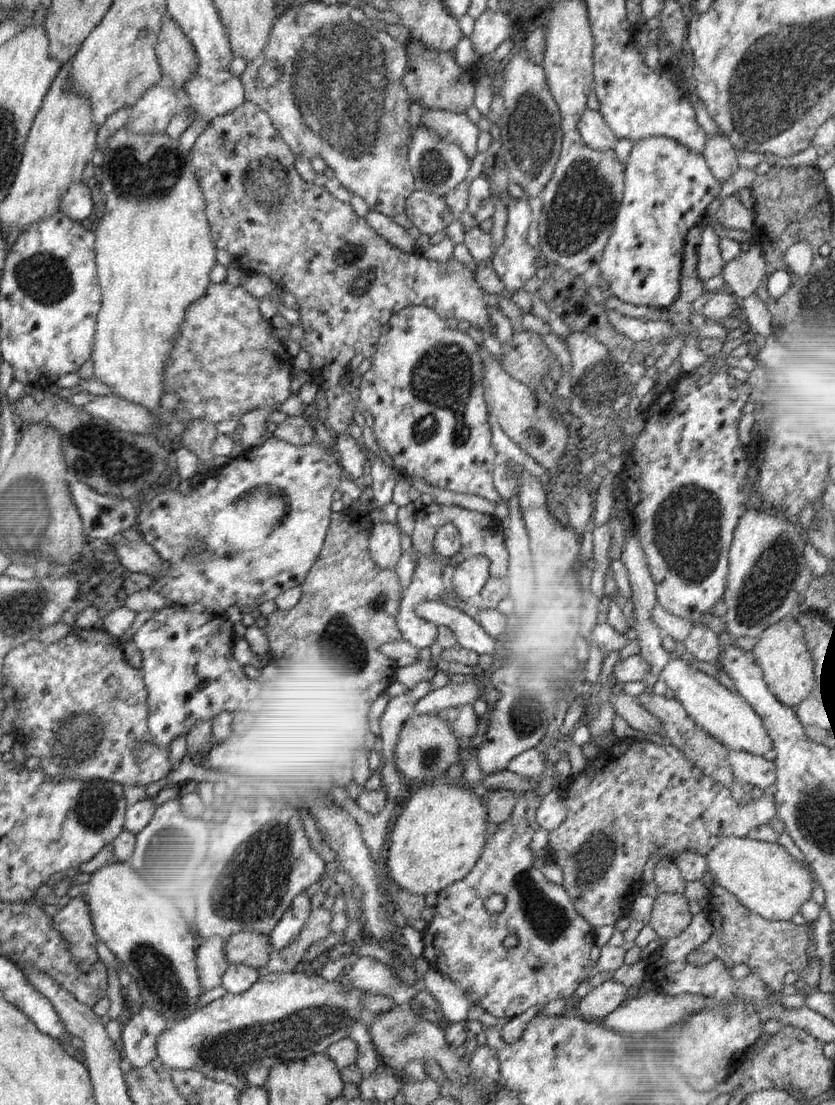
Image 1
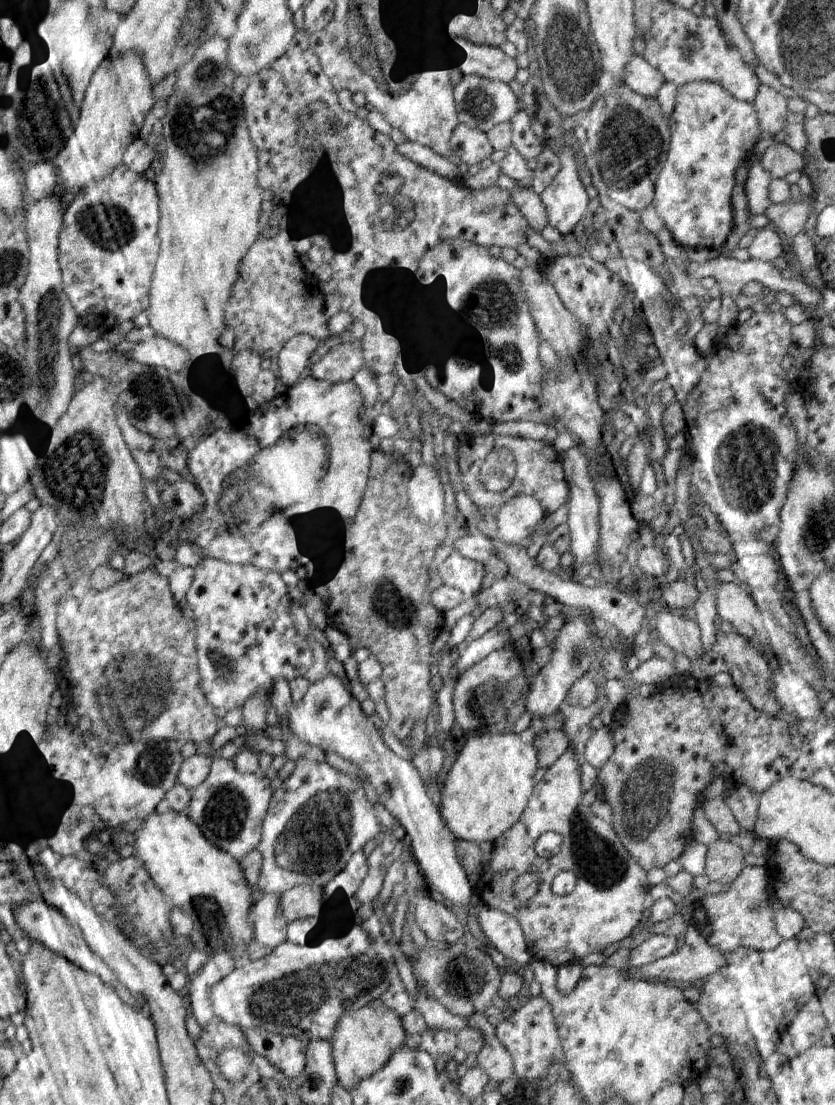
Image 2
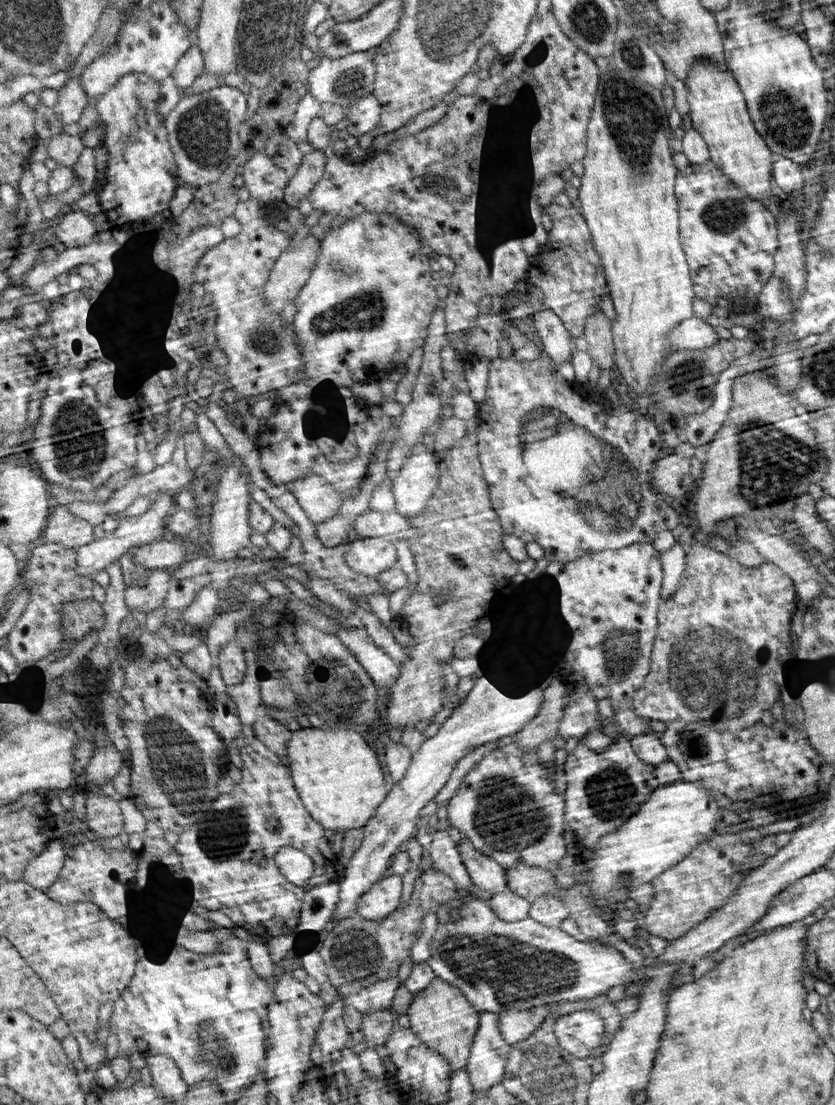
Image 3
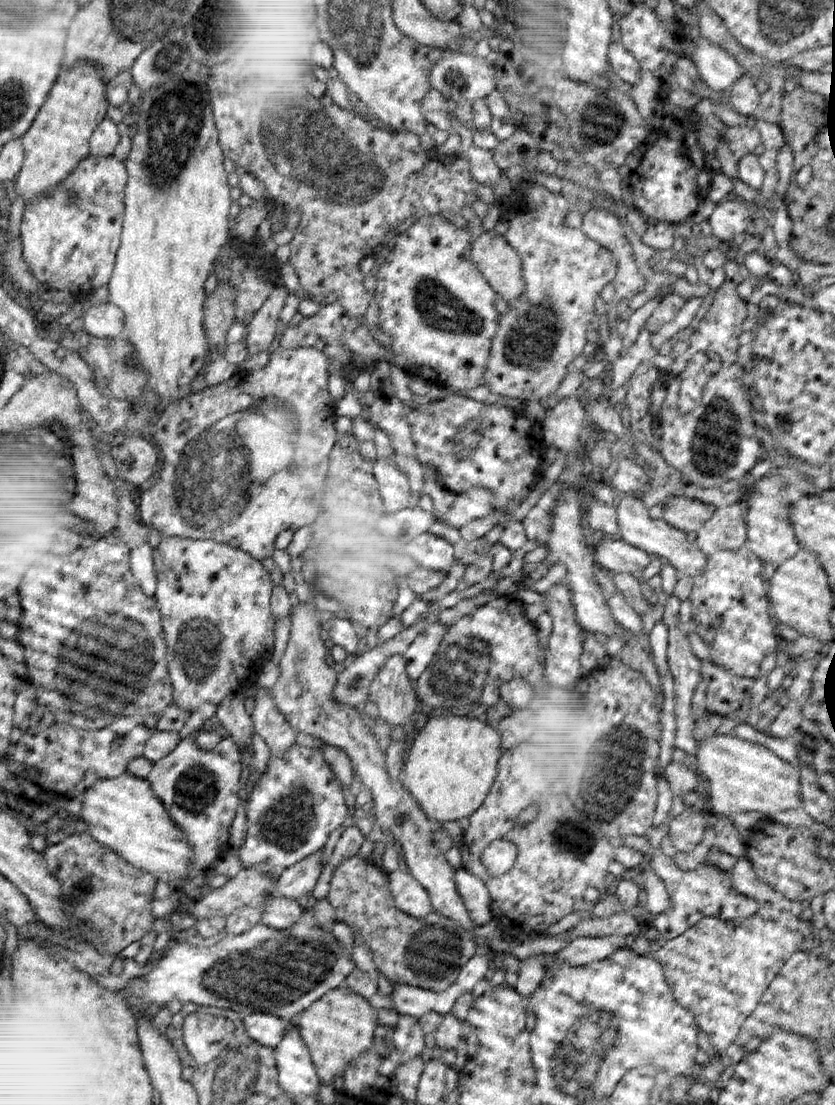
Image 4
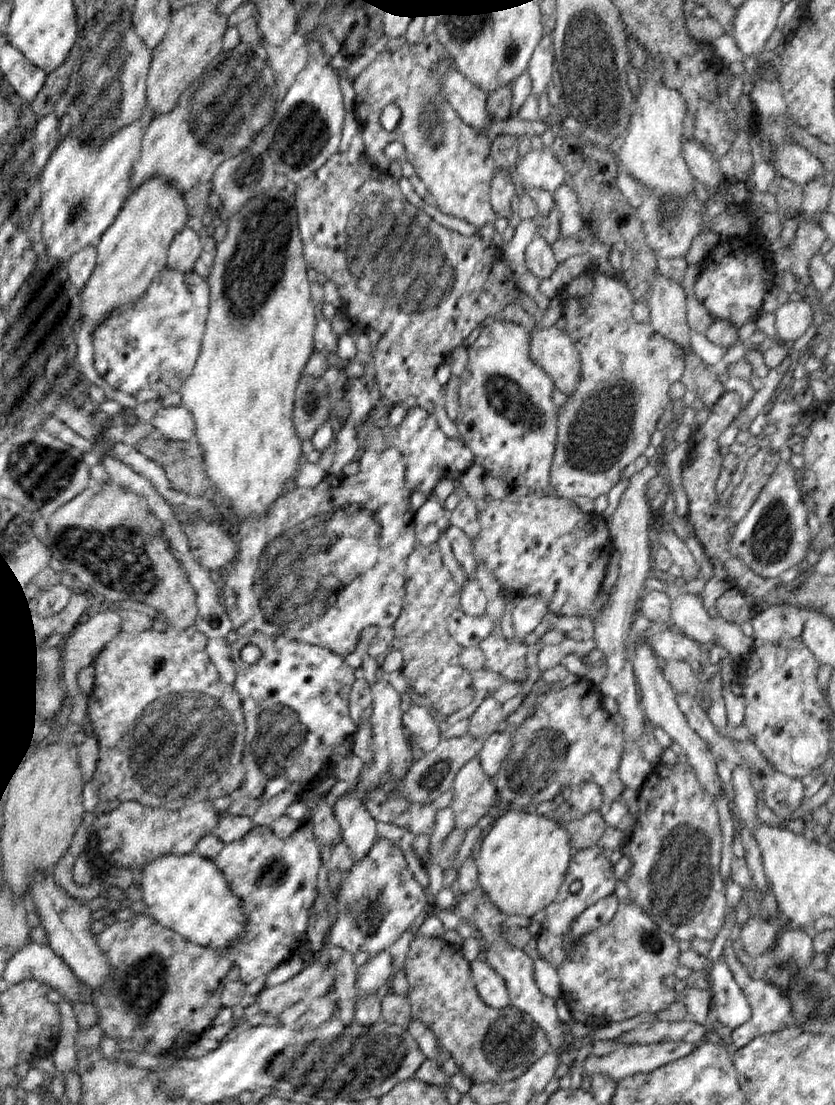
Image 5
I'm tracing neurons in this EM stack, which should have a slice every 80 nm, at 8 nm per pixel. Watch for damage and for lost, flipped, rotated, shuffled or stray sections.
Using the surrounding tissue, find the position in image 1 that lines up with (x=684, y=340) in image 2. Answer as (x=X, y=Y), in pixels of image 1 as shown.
(x=628, y=404)

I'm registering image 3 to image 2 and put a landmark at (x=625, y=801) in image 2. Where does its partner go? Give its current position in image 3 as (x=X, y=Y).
(x=196, y=771)

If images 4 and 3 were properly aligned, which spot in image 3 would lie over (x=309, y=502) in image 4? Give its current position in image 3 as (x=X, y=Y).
(x=507, y=513)

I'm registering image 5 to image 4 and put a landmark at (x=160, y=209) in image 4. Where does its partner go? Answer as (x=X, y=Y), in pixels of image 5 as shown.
(x=244, y=320)

